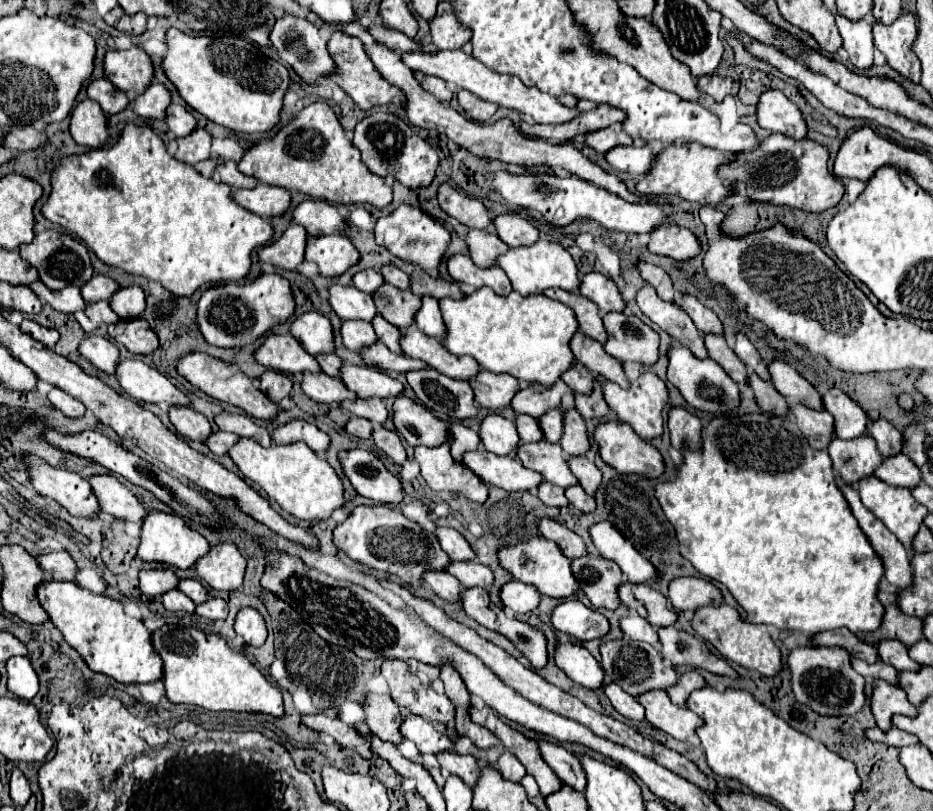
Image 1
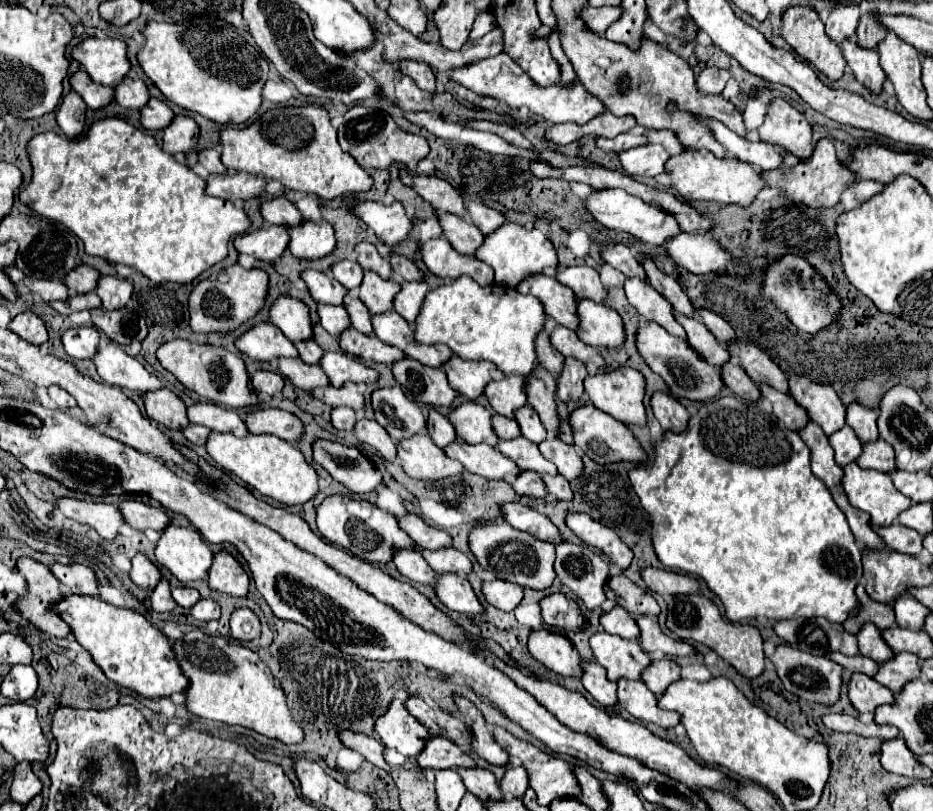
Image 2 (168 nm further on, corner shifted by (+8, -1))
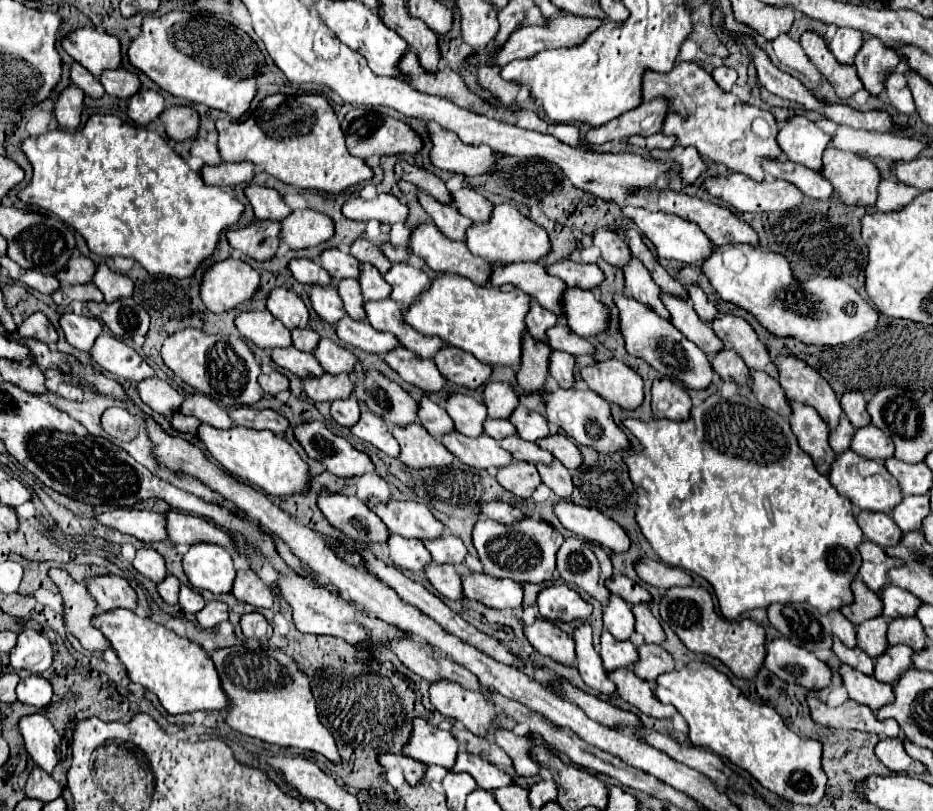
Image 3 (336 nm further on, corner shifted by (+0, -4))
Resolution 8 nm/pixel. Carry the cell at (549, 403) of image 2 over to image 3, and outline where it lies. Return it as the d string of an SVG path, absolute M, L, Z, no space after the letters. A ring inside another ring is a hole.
M524 332L524 344L522 344L522 362L520 370L516 374L518 386L528 392L538 392L544 388L546 376L548 376L548 356L552 348L548 348L546 342L540 342L532 338L528 332Z

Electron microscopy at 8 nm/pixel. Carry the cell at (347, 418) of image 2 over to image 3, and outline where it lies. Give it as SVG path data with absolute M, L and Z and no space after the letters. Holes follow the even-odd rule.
M350 396L346 400L334 400L332 406L330 406L330 414L340 426L348 426L350 428L360 418L358 400L354 396Z

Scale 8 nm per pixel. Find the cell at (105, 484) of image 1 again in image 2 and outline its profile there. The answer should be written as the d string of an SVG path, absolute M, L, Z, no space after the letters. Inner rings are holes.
M120 501L118 503L118 509L124 517L124 523L134 527L134 529L154 529L154 531L160 531L164 529L164 525L170 523L168 515L164 509L156 509L156 507L150 507L150 505L144 505L140 501Z

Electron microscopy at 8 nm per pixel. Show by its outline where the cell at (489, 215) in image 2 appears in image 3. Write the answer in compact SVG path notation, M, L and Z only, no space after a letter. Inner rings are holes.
M462 188L458 192L452 192L452 202L456 210L470 220L488 220L488 212L492 210L492 204L474 188Z

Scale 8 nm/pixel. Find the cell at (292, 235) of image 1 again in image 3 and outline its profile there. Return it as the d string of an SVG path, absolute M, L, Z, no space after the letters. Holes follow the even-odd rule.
M254 220L244 228L228 230L226 238L234 250L244 252L248 258L268 260L278 250L280 244L278 234L280 234L280 222Z

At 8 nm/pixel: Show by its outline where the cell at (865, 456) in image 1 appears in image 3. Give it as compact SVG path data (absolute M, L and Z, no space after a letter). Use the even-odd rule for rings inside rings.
M846 416L840 418L840 424L836 428L830 430L830 446L836 454L844 452L850 448L850 442L852 442L852 432L854 432L854 426L846 420Z

